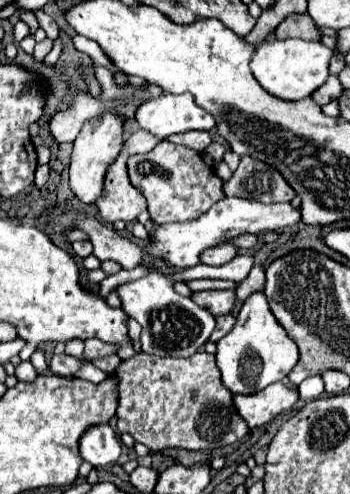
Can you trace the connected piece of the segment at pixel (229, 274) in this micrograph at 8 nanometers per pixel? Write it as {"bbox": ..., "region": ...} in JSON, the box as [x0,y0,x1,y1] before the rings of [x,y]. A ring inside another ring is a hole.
{"bbox":[167,255,254,282],"region":[[[238,255],[234,257],[230,263],[222,265],[222,267],[210,267],[210,265],[198,265],[186,271],[179,271],[174,274],[167,275],[175,282],[182,282],[182,279],[221,279],[228,281],[242,281],[250,269],[254,265],[254,257],[252,255]]]}

